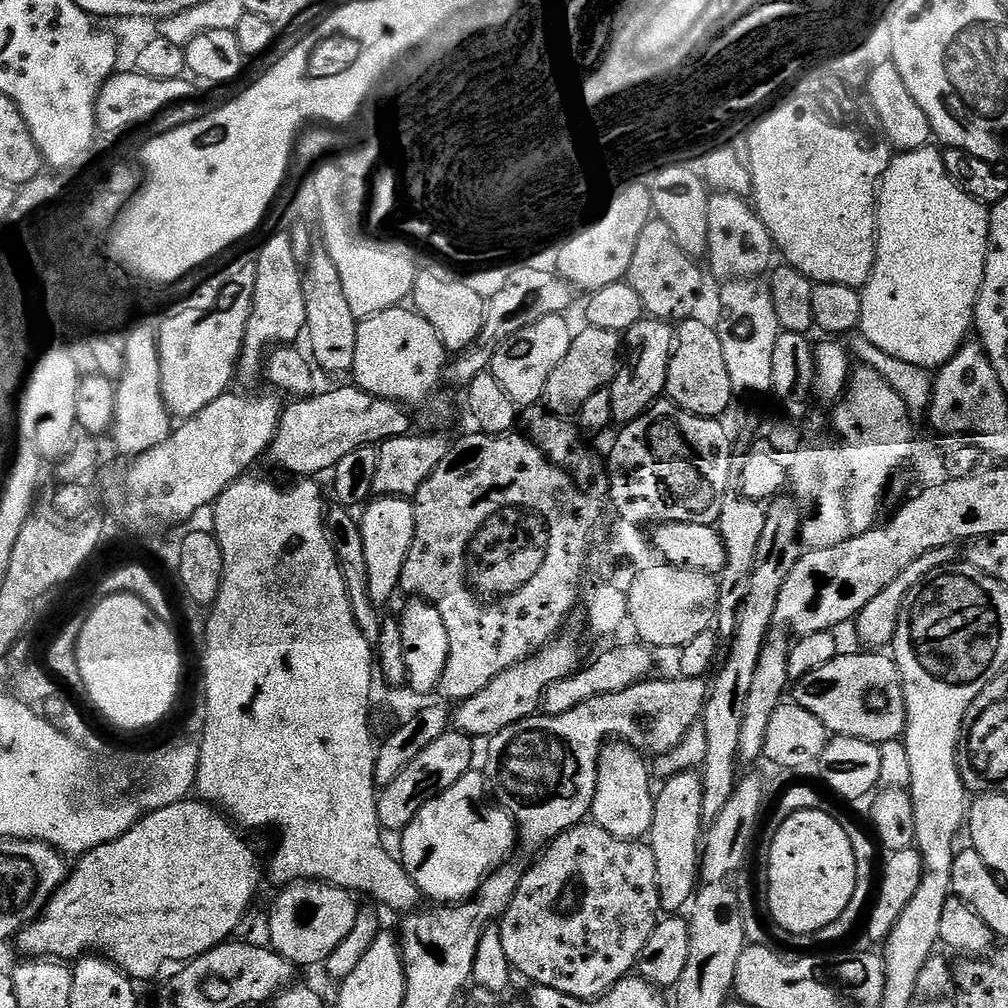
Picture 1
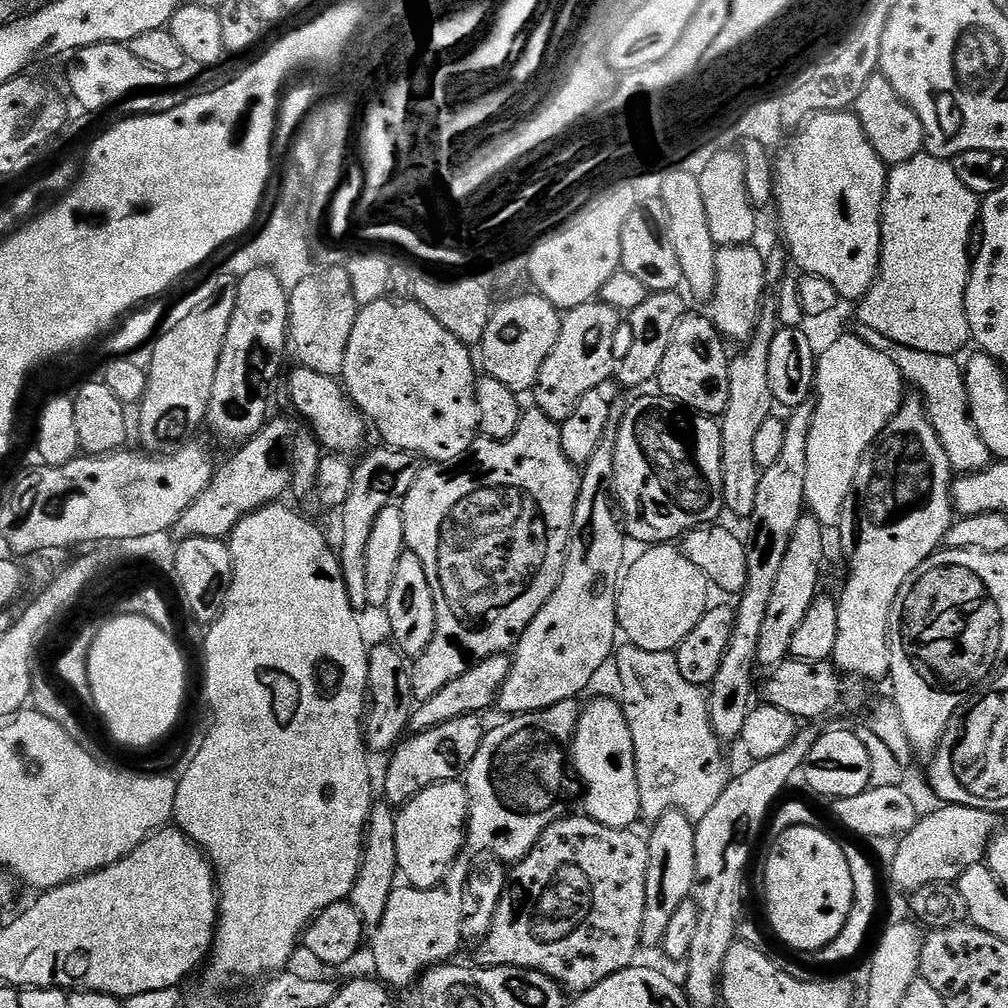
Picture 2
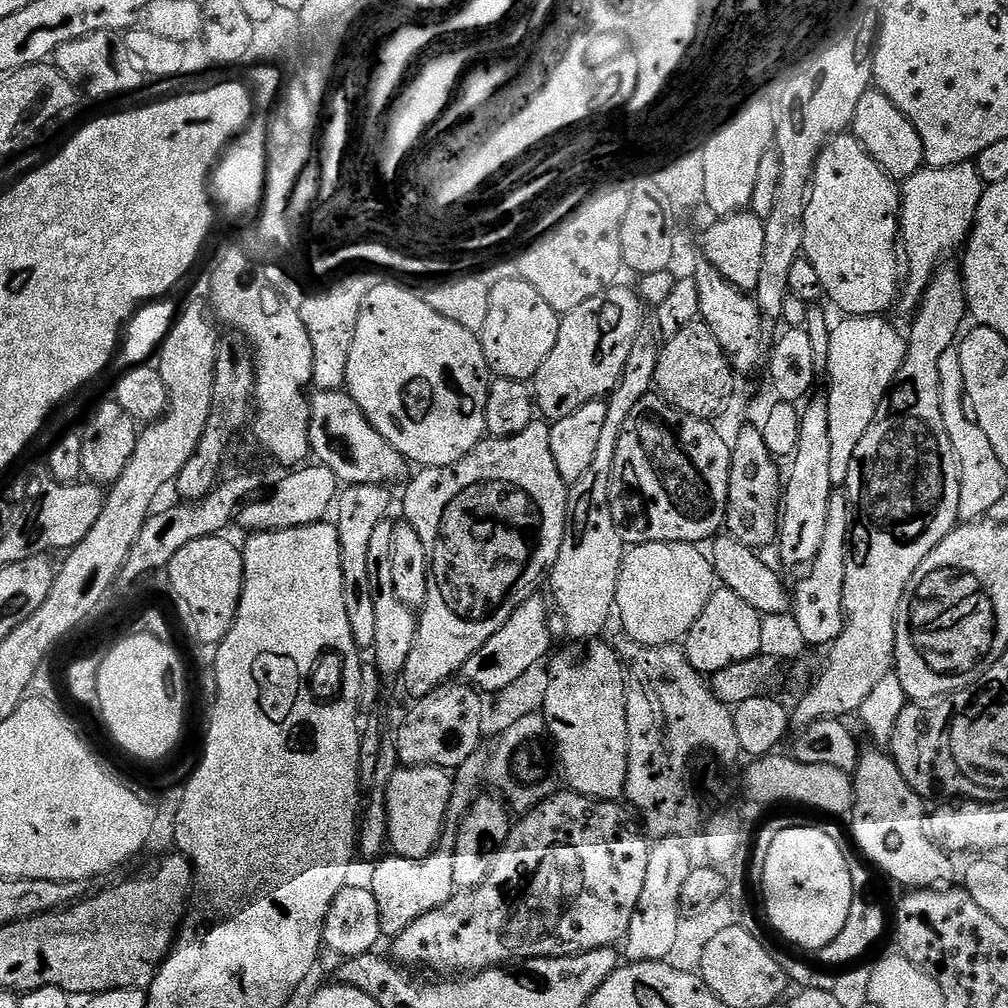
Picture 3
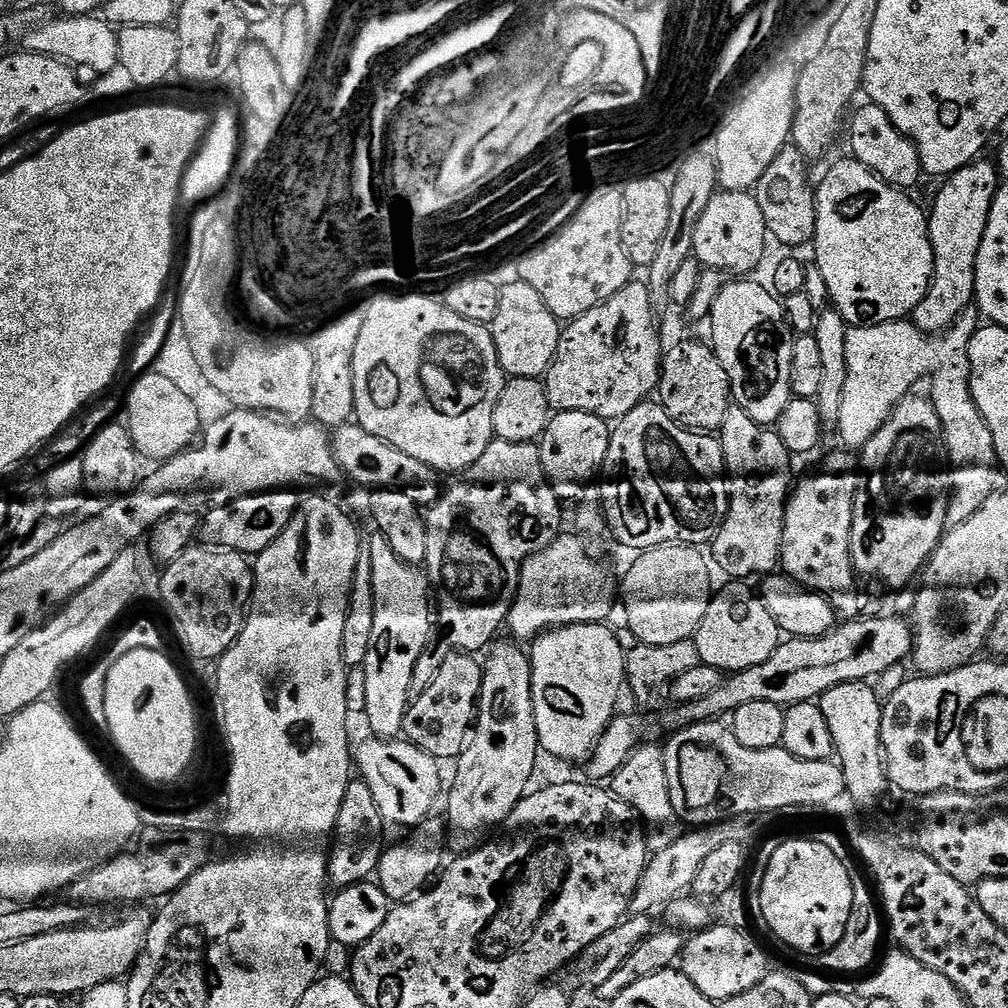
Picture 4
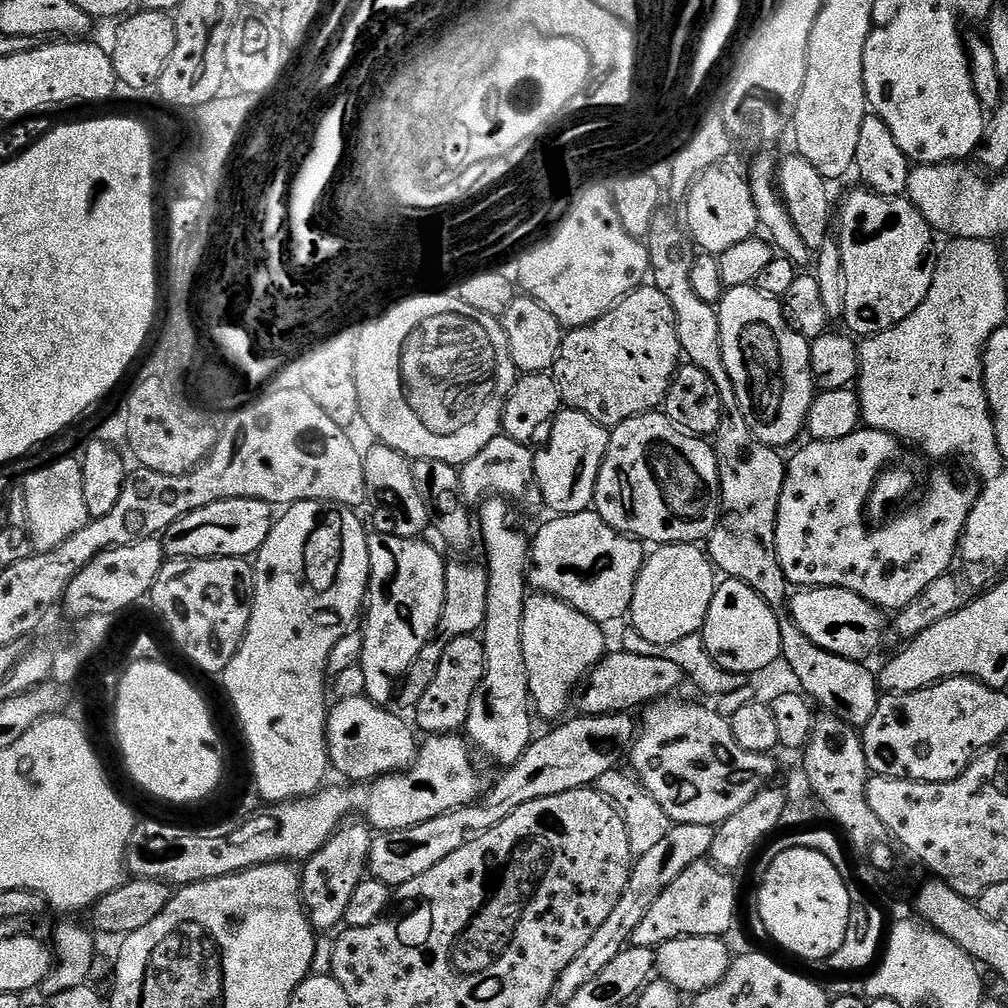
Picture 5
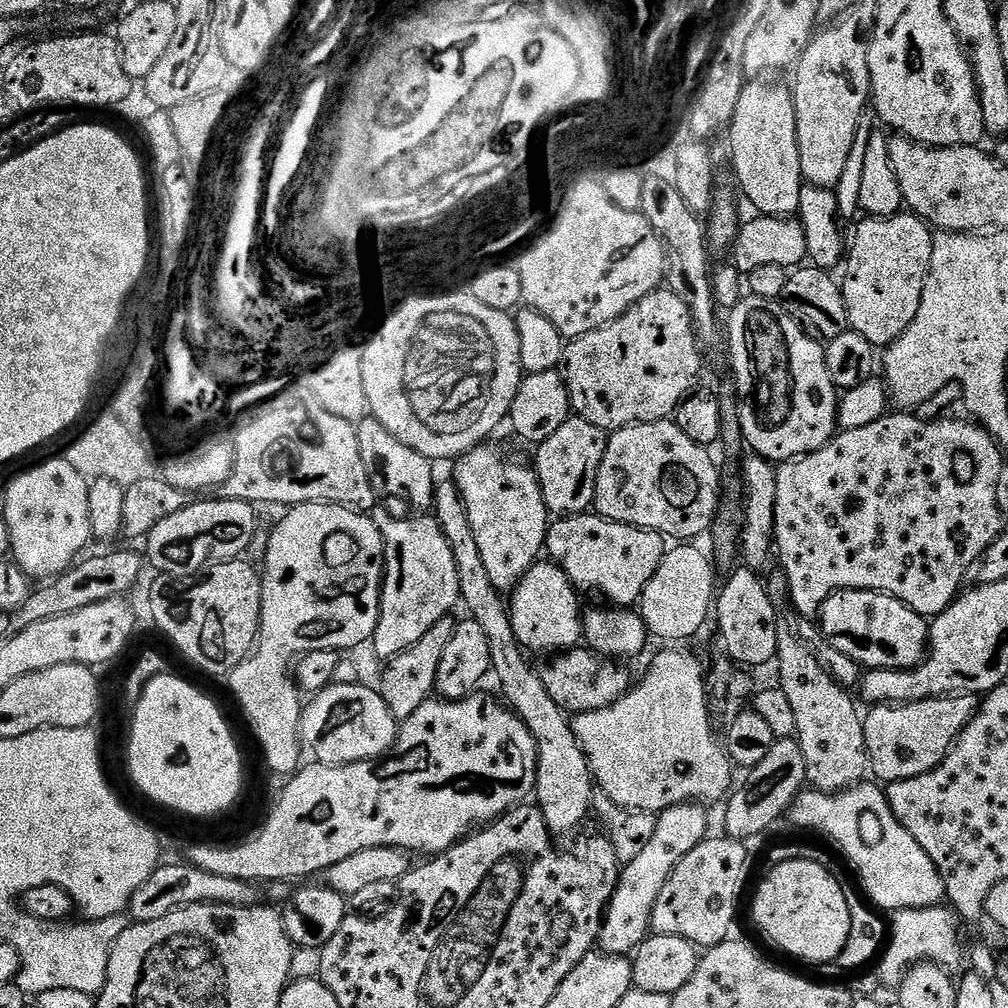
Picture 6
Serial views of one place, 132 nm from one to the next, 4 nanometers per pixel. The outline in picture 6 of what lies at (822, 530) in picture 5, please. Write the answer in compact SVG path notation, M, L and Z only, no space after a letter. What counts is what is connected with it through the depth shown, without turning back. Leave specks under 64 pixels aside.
M886 414L878 418L878 422L870 422L870 426L858 426L858 430L843 430L832 437L826 446L798 460L783 461L776 468L778 482L778 498L774 506L774 548L778 553L778 564L788 580L790 604L800 611L804 618L816 618L820 615L820 607L836 592L844 592L848 588L854 590L870 590L885 592L888 596L898 598L910 605L915 612L925 618L941 616L955 602L962 591L970 566L979 560L981 554L997 540L1005 531L1004 516L1000 513L1001 493L998 481L1002 474L1002 466L1006 463L1001 445L979 423L968 420L919 420L916 414Z

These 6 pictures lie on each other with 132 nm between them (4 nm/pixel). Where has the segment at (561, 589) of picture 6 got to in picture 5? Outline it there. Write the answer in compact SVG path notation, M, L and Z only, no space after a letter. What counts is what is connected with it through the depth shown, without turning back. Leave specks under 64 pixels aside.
M532 594L525 599L522 618L522 654L526 658L530 704L539 719L541 716L544 720L556 722L565 715L563 712L567 710L568 704L570 708L574 693L581 687L584 677L606 654L604 632L605 629L601 625L586 618L586 614L571 608L564 600L543 594Z

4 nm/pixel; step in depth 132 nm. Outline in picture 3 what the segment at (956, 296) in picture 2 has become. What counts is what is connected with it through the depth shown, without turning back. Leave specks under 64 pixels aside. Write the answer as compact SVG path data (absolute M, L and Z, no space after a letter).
M975 163L955 164L949 168L920 168L911 176L909 180L903 181L900 194L900 230L898 233L899 243L902 245L902 256L908 259L908 272L906 268L906 279L902 284L902 295L899 297L899 307L915 309L919 305L920 299L924 296L924 291L928 288L928 283L932 280L932 275L936 269L941 267L943 256L948 256L956 247L968 239L973 224L976 222L976 211L980 205L980 200L984 197L986 185L981 182L980 175L976 172Z

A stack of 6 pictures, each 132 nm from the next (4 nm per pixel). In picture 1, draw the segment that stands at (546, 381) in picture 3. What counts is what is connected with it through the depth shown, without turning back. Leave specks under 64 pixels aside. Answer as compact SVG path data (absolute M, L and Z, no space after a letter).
M591 326L585 329L585 332L577 331L573 335L572 345L566 358L562 358L558 366L554 366L544 387L543 403L547 411L557 416L568 418L571 417L571 412L572 415L579 413L582 402L586 402L590 394L607 389L612 379L616 377L618 361L622 356L621 337L610 330Z

